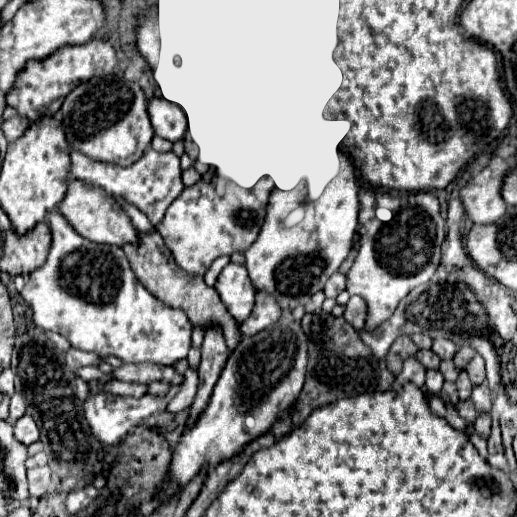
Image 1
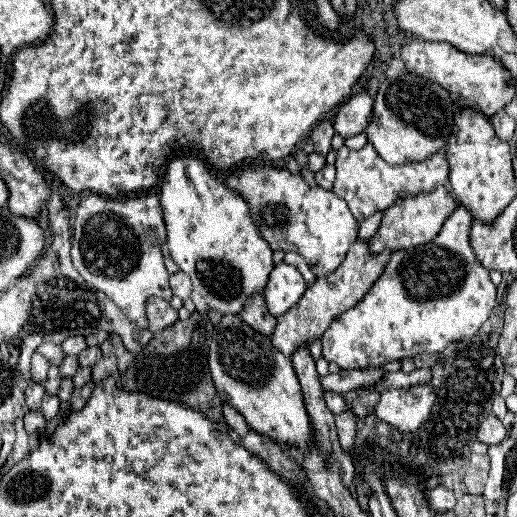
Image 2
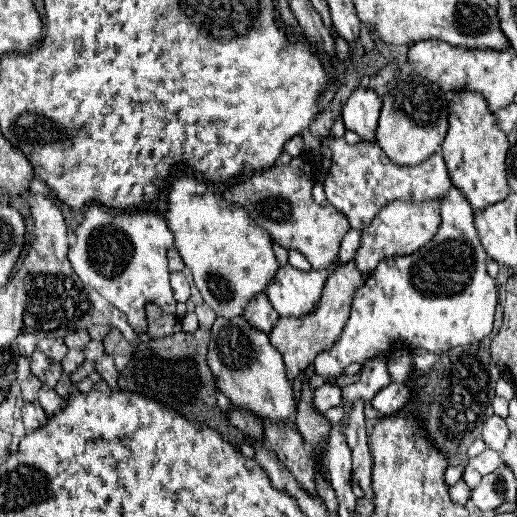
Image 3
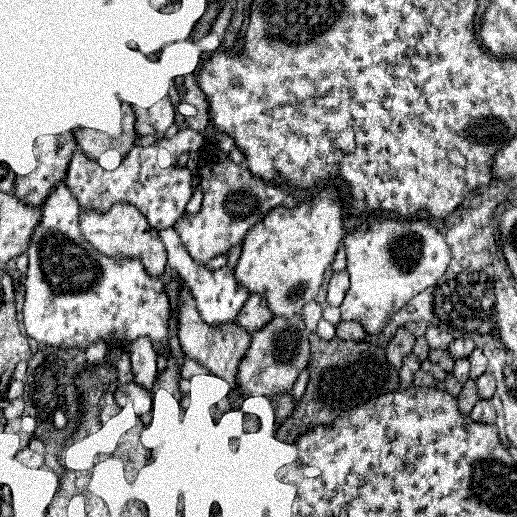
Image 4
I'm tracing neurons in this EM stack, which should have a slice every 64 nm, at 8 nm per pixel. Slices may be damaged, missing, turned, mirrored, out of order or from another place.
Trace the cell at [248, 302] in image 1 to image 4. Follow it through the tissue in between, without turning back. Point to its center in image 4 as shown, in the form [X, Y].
[219, 297]

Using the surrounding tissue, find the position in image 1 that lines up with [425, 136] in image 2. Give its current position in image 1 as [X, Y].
[91, 136]

